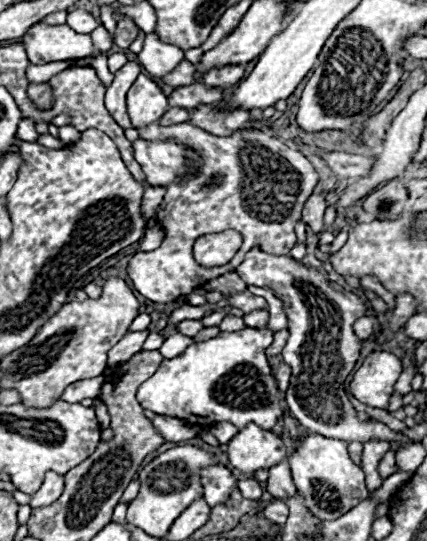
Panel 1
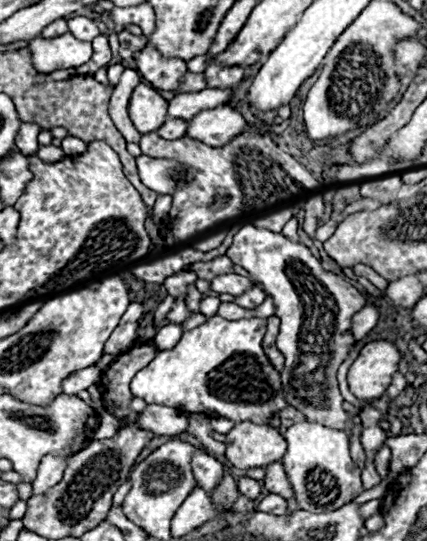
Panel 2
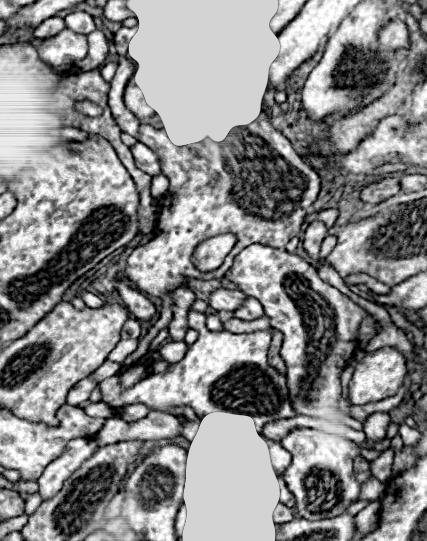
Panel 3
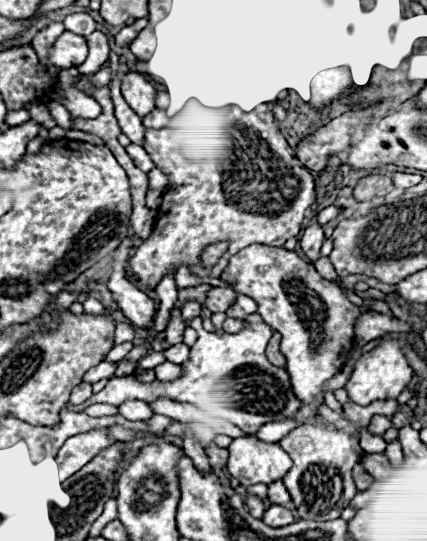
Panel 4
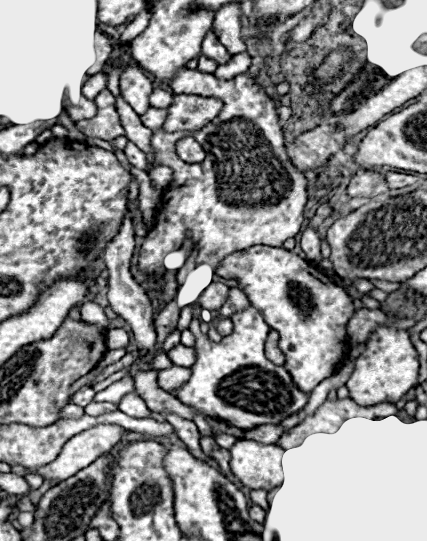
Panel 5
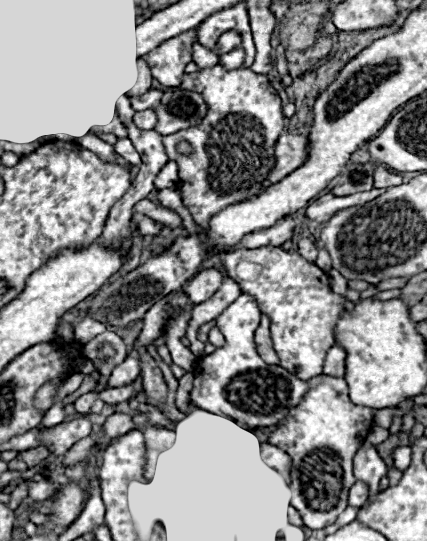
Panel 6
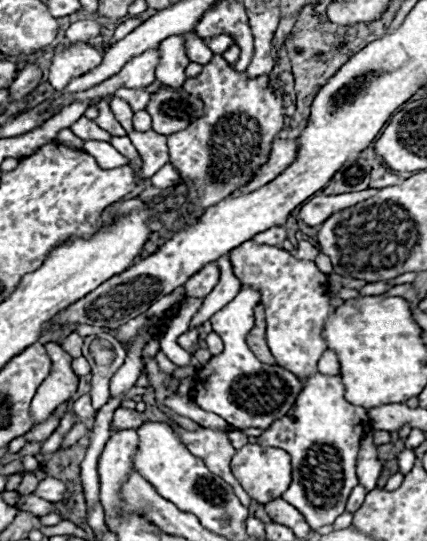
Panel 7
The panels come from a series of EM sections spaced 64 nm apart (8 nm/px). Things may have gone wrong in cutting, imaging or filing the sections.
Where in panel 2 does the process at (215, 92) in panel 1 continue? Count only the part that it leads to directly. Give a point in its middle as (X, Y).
(186, 106)

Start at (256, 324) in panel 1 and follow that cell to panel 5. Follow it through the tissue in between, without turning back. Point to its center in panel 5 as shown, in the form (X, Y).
(236, 302)

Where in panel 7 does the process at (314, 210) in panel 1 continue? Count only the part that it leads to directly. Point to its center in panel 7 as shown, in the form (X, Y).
(305, 251)

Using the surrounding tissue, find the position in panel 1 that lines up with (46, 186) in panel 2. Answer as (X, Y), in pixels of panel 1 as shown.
(42, 172)

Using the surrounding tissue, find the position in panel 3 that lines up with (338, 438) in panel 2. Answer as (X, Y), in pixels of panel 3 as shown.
(340, 445)

